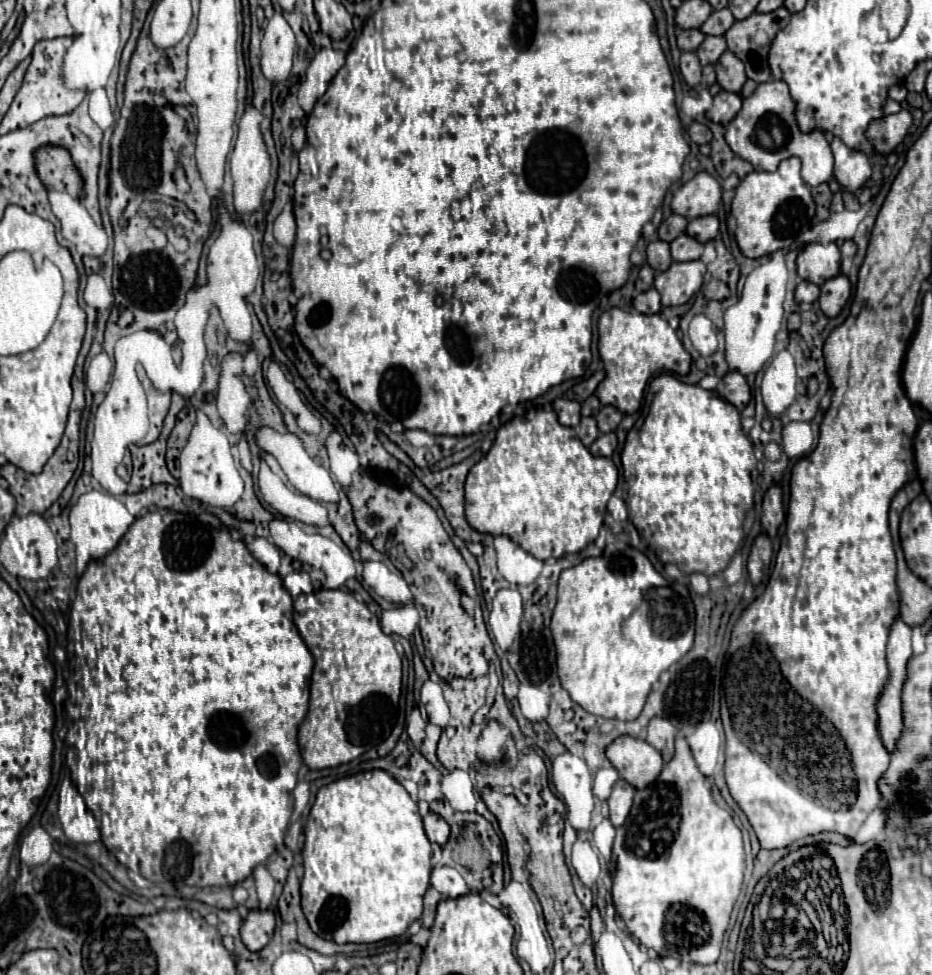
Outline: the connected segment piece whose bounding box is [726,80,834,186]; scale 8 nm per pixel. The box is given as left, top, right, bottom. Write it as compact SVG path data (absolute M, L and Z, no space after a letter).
M780 80L762 82L748 98L744 98L742 110L728 124L726 142L740 158L748 160L756 170L772 172L782 160L790 156L798 156L802 160L804 182L808 186L818 186L832 178L832 172L834 172L832 150L822 130L802 132L798 128L794 110L796 110L796 104L792 102L792 96L788 94L786 82L780 82Z

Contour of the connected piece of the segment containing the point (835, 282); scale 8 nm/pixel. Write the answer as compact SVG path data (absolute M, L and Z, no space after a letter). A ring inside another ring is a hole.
M844 274L826 280L820 286L820 308L828 318L836 318L848 298L852 296L852 286Z

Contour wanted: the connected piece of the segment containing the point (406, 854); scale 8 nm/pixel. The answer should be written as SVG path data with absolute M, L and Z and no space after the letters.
M358 772L322 786L310 810L304 836L302 910L318 936L336 944L378 942L404 934L420 918L422 898L430 886L432 848L418 814L418 804L388 772Z

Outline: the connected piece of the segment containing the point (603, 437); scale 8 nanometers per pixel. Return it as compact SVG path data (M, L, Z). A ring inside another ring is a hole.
M614 432L600 434L596 438L596 442L590 446L590 452L594 456L606 456L606 458L610 458L612 452L614 452L614 448L616 448L616 444L618 444L618 440L616 440L616 434Z

